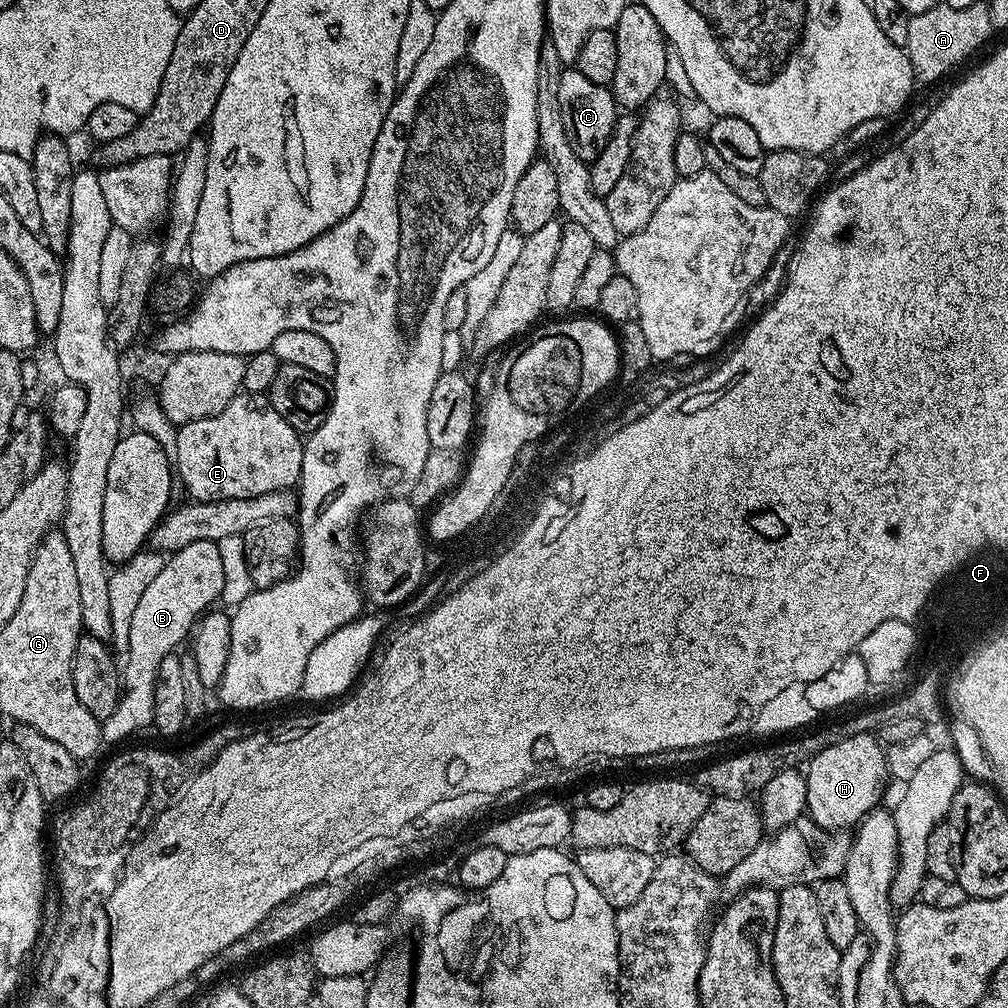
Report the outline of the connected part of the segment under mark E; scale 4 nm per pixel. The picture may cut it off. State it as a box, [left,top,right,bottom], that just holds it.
[174,394,304,501]

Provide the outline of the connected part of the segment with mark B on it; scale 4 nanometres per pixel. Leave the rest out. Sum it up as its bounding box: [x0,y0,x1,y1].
[102,540,224,745]

